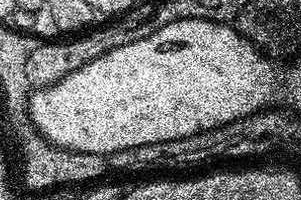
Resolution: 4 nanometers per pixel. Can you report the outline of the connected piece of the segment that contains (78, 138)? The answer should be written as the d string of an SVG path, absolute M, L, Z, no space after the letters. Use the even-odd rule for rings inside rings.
M178 19L174 23L166 23L158 31L154 31L148 37L137 41L128 41L122 47L109 49L98 59L78 67L72 73L67 73L64 78L54 85L45 85L37 88L29 99L29 115L36 125L37 131L49 143L58 148L68 149L69 152L92 152L111 155L123 149L133 149L143 145L153 145L163 141L177 141L187 137L195 138L201 133L207 133L213 129L222 129L233 125L235 121L243 121L254 113L263 113L280 97L280 73L272 61L267 61L265 54L257 49L251 41L247 41L239 31L231 24L223 21L207 21L206 19Z

